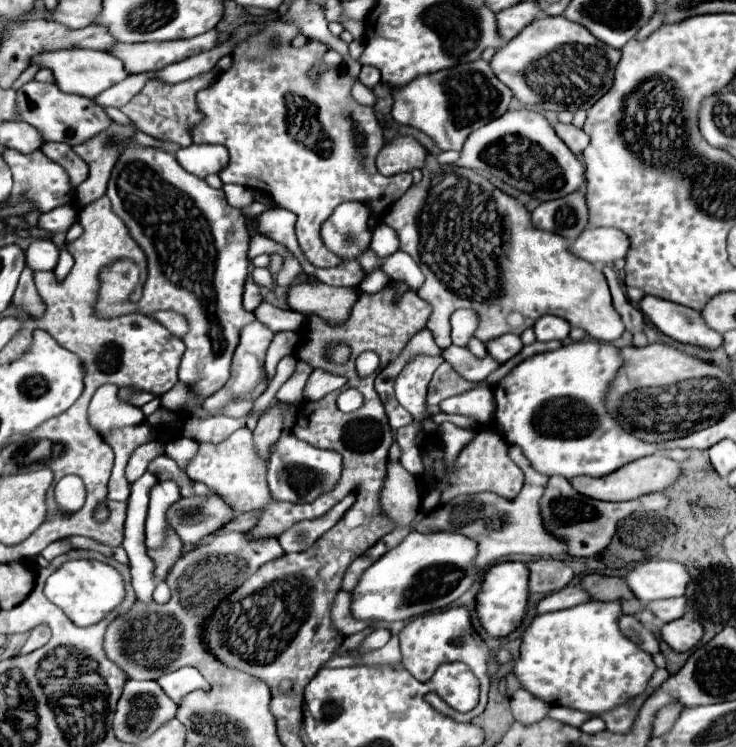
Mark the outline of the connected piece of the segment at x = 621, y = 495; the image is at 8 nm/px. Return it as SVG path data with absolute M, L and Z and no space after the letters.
M654 454L654 456L638 458L636 462L630 462L628 466L622 466L620 470L616 470L604 478L574 478L574 480L570 480L570 484L574 486L574 490L578 490L580 494L584 494L588 498L608 500L608 502L624 502L624 500L640 498L644 494L662 492L668 486L672 486L678 478L680 478L680 464L662 454Z

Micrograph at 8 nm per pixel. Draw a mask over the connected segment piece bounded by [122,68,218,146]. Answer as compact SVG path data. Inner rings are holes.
M214 68L206 74L198 74L178 84L166 84L156 78L148 80L146 86L122 108L122 112L128 114L134 126L148 136L156 140L168 140L178 146L190 146L192 138L188 138L188 122L196 122L196 118L200 118L200 114L196 114L196 90L208 88L216 80L216 76L218 70Z

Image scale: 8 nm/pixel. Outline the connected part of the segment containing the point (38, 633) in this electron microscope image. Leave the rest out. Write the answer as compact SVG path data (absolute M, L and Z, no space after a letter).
M36 626L36 628L30 632L30 638L26 640L26 644L22 646L20 652L32 652L32 650L44 646L48 640L50 640L50 628L48 628L48 626Z

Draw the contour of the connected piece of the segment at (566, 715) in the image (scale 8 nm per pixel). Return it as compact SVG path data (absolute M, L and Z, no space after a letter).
M552 706L552 714L550 716L554 720L560 720L560 722L570 724L570 726L576 726L576 728L580 728L588 718L592 718L592 716L584 714L584 712L578 712L578 710L572 710L572 708L562 706Z

